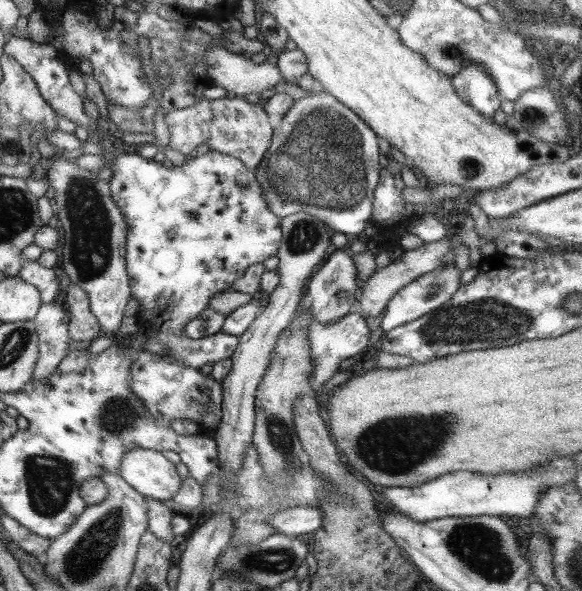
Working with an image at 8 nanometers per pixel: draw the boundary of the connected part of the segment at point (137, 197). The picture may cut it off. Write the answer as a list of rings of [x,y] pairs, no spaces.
[[[118,149],[109,151],[109,159],[106,160],[106,166],[111,170],[111,178],[108,180],[109,193],[113,203],[119,208],[123,221],[126,223],[125,236],[125,269],[128,277],[129,289],[131,296],[137,300],[138,303],[138,325],[141,329],[148,329],[153,332],[154,338],[158,343],[164,345],[166,355],[170,355],[181,364],[181,366],[189,367],[191,369],[199,370],[203,365],[213,366],[221,359],[229,358],[234,354],[236,345],[238,344],[238,337],[231,334],[209,334],[200,338],[190,338],[184,336],[183,328],[192,319],[195,319],[203,309],[209,305],[209,299],[215,293],[225,291],[231,287],[231,283],[238,277],[240,278],[249,265],[253,263],[261,263],[267,257],[276,255],[281,241],[281,230],[279,227],[279,219],[271,213],[266,206],[265,200],[261,195],[261,190],[255,181],[255,173],[241,164],[236,157],[213,151],[212,149],[204,154],[195,154],[185,158],[185,163],[182,166],[169,167],[166,169],[160,163],[156,163],[153,158],[145,159],[133,152],[132,149]]]

